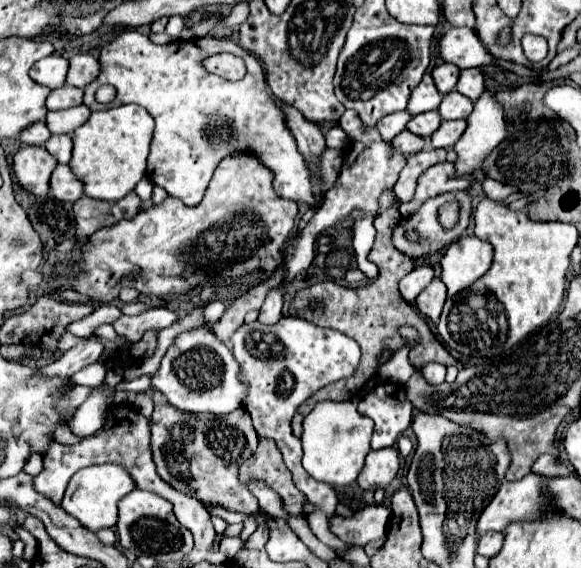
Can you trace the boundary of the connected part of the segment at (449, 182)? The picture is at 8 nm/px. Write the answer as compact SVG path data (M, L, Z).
M449 161L437 163L435 167L429 167L419 177L419 185L417 185L417 191L415 191L413 199L407 201L407 203L401 203L399 211L401 211L401 215L411 215L427 199L431 199L439 193L445 193L445 191L467 189L467 187L471 187L473 181L475 181L475 177L459 177L455 173L455 165L449 163Z

